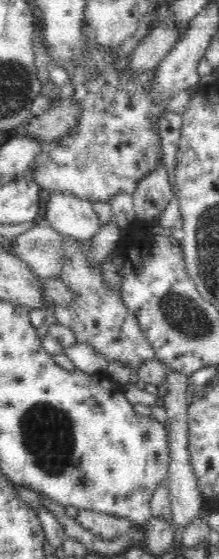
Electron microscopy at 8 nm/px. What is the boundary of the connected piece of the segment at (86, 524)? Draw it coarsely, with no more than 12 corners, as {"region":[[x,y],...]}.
{"region":[[78,510],[84,528],[104,540],[128,532],[126,518]]}

